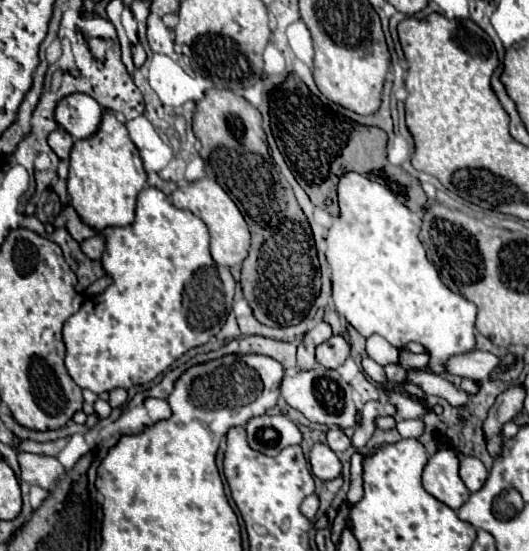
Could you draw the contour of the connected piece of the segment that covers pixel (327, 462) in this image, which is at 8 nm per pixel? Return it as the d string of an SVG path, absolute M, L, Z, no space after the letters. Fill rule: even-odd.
M315 443L311 453L309 453L309 463L311 463L311 471L315 477L329 481L335 479L341 473L341 461L335 455L335 451L329 449L327 443Z

